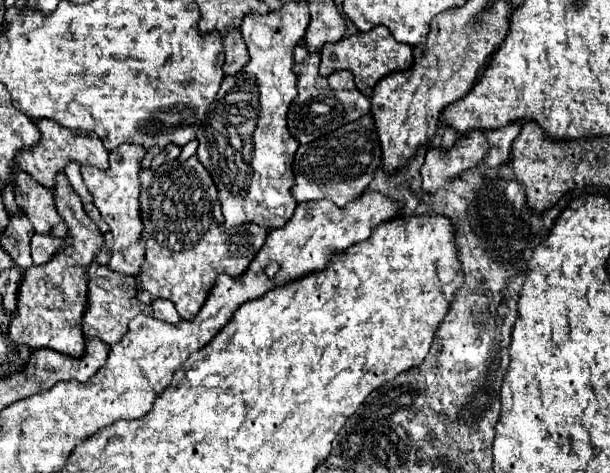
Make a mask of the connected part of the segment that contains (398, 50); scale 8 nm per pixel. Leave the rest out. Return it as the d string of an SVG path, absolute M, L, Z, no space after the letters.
M375 26L373 30L369 32L357 32L353 36L347 36L335 44L327 44L327 48L323 48L323 54L321 54L321 68L319 68L319 74L321 76L331 76L333 72L339 72L339 70L349 70L353 72L355 76L355 86L357 90L371 98L373 94L373 88L375 84L393 74L393 72L403 72L407 68L411 68L413 64L413 52L407 44L401 44L397 42L391 32L387 32L387 28L383 26Z

